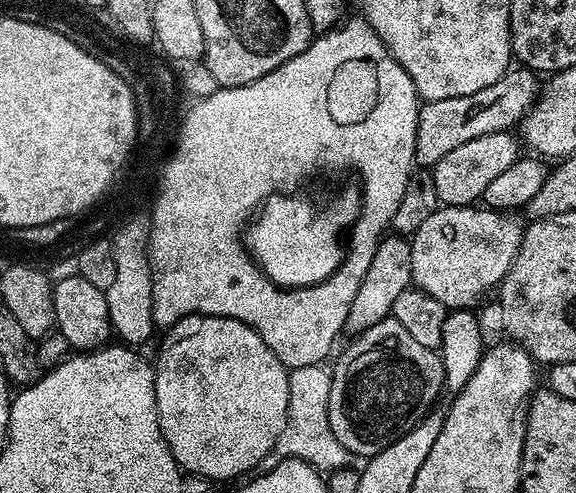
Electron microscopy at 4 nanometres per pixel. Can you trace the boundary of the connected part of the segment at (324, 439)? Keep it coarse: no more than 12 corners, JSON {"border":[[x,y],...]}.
{"border":[[289,370],[286,426],[263,470],[347,464],[329,427],[331,370]]}

